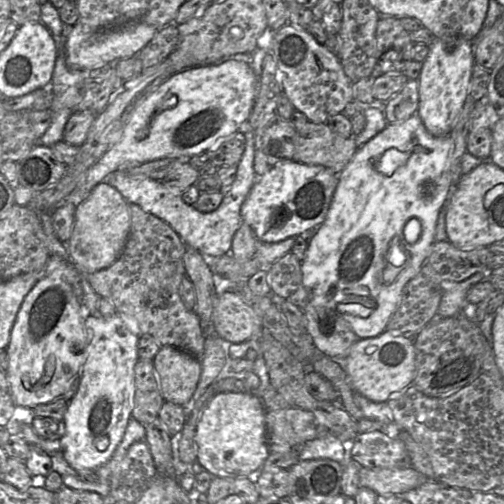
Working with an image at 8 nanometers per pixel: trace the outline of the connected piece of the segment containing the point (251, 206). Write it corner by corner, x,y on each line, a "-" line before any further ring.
286,161
258,176
241,207
241,217
261,242
275,243
318,229
330,208
338,174
321,165

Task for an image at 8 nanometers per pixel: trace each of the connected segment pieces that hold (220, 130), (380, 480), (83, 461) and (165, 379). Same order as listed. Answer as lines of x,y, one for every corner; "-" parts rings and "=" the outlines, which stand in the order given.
229,58
215,64
187,68
167,78
138,101
121,139
83,175
66,201
79,205
92,189
116,170
161,158
190,158
207,152
239,131
252,111
257,77
249,62
=
359,468
359,485
372,489
376,494
401,494
424,484
428,479
415,469
369,469
=
89,313
84,326
87,337
86,361
78,391
69,402
62,421
65,434
61,451
78,476
94,477
94,473
112,457
131,418
139,336
118,313
108,317
95,317
=
161,346
153,358
164,401
184,406
192,397
201,375
199,358
173,346

